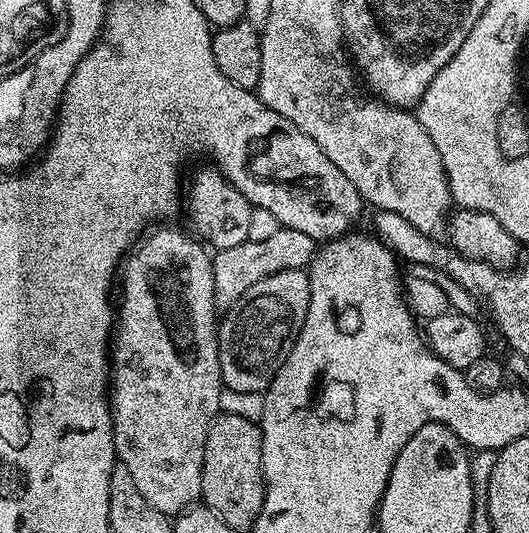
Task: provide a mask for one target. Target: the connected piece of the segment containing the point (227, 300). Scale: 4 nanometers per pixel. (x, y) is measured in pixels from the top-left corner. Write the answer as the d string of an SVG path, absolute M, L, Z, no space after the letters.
M280 228L280 230L273 232L273 236L269 236L266 240L247 240L241 244L236 244L233 248L225 248L218 251L211 259L211 267L213 268L213 296L215 297L216 307L220 311L226 312L234 302L241 300L241 296L245 292L249 292L249 288L253 288L253 284L257 284L257 280L265 280L265 276L276 274L282 270L301 270L310 267L312 260L315 259L316 249L316 239L310 238L305 232Z

